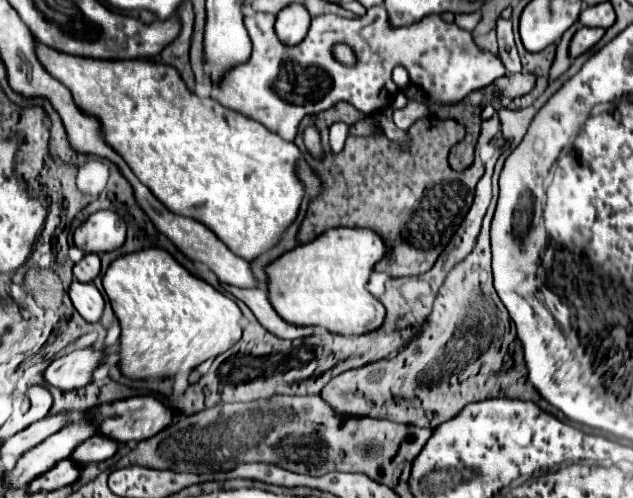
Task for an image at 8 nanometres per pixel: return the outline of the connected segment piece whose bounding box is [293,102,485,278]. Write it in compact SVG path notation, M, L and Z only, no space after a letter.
M339 102L317 116L305 116L301 120L299 132L293 140L295 146L305 152L301 138L303 126L315 124L319 130L323 130L325 158L313 160L309 154L305 156L307 164L321 178L323 192L309 202L307 214L297 232L297 242L311 242L325 230L339 226L369 228L383 236L387 246L387 254L377 262L375 272L385 272L393 278L425 274L435 264L471 206L473 188L483 176L485 168L479 158L479 148L475 152L475 162L467 170L455 172L449 166L447 156L451 146L463 140L465 128L455 120L427 116L409 128L407 148L397 142L389 142L387 136L375 132L369 136L369 140L349 136L341 154L331 152L327 140L331 124L345 122L347 126L353 126L357 120L361 120L361 116L367 114L359 112L349 102Z

